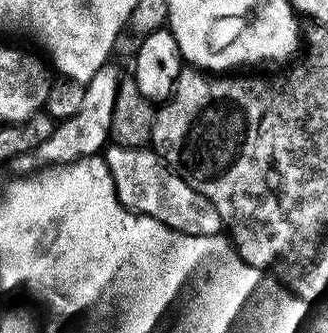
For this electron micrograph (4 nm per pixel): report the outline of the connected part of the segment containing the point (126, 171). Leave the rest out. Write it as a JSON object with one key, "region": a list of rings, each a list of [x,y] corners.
{"region":[[[111,145],[106,148],[106,155],[105,166],[111,174],[115,195],[123,207],[128,207],[139,215],[153,217],[169,225],[174,231],[186,235],[209,237],[224,230],[221,213],[217,213],[217,205],[213,205],[209,197],[197,193],[197,189],[193,189],[191,183],[186,183],[178,170],[164,163],[154,150]]]}

